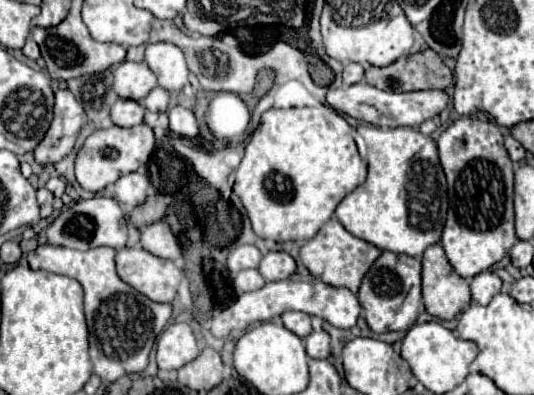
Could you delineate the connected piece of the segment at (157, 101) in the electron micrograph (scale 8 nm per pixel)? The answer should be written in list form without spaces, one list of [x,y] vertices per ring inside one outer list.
[[[155,87],[147,99],[141,101],[143,107],[147,107],[149,111],[167,111],[167,103],[169,103],[169,93],[163,87]]]

